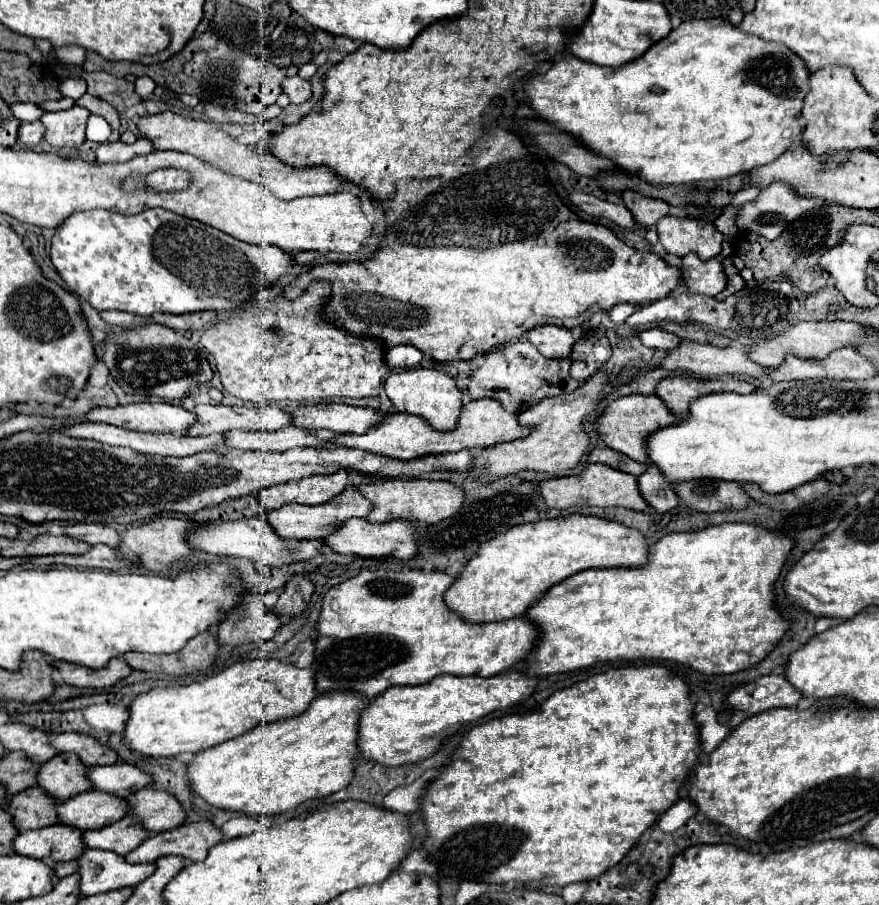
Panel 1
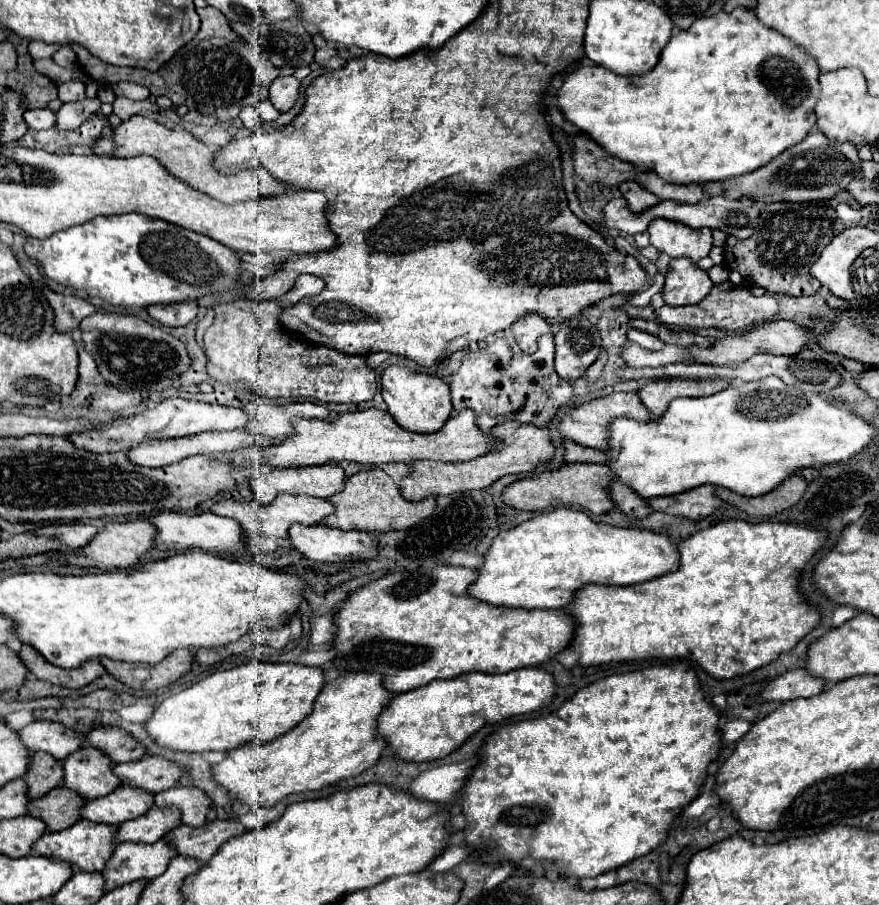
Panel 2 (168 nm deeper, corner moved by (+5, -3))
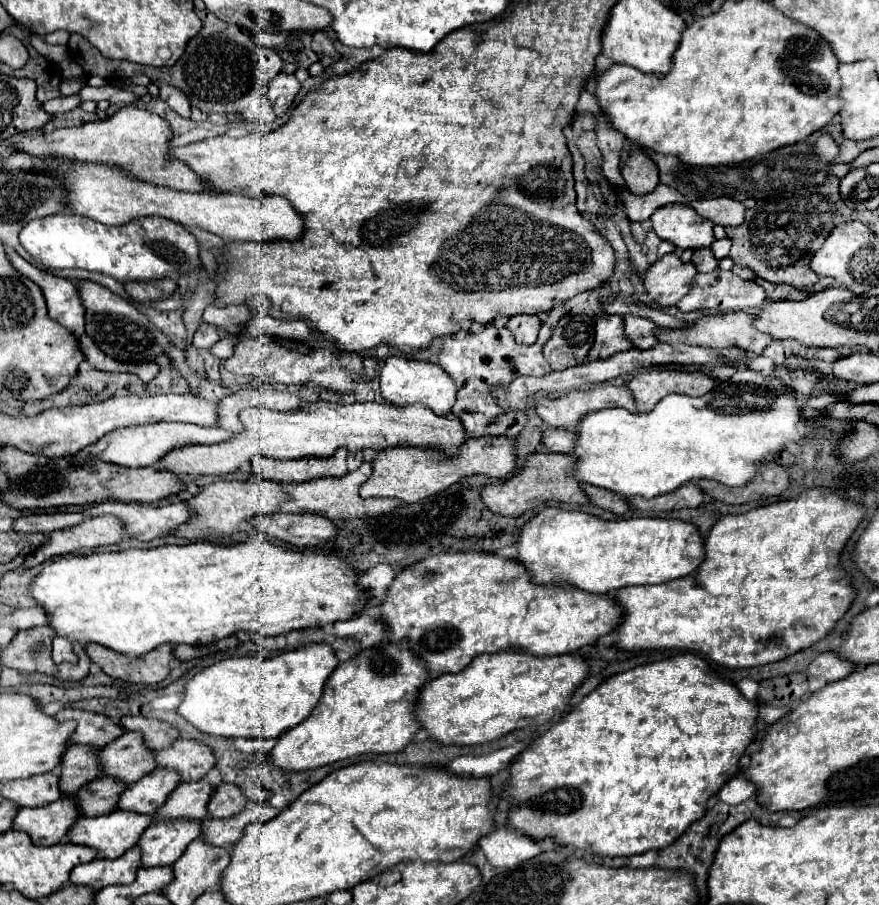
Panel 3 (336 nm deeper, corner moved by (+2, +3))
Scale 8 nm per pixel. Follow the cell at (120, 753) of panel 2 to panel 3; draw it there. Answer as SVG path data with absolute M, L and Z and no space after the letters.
M121 717L119 725L125 731L141 733L145 747L153 749L153 751L169 747L179 737L177 729L169 727L167 723L161 723L161 721L155 721L155 719L147 719L147 717Z

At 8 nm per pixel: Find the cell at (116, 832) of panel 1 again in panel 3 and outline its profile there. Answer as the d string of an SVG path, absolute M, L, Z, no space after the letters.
M207 781L177 785L169 799L153 813L155 821L175 821L175 819L205 819L207 801L211 797L213 785Z

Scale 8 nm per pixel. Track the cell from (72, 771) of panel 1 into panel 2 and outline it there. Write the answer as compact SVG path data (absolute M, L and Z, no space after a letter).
M84 747L64 761L64 785L78 791L84 799L98 799L114 791L118 785L118 779L114 771L110 771L114 763L106 759L100 751L94 751L94 747Z

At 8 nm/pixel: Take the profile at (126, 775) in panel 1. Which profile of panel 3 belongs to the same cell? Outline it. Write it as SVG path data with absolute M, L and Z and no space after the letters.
M177 739L171 747L155 751L153 759L161 769L173 769L179 773L181 783L199 781L209 769L213 769L213 753L197 741Z

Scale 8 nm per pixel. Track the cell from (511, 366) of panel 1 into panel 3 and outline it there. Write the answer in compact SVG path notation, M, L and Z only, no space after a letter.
M557 317L553 321L547 321L541 325L539 339L535 345L525 347L517 345L513 333L503 327L497 329L493 325L487 325L479 333L463 333L459 337L445 337L443 339L443 351L439 355L439 365L449 373L449 377L457 385L457 401L453 405L453 413L461 419L461 423L467 429L469 437L483 437L483 435L505 435L515 439L527 425L529 417L525 411L509 411L505 413L499 403L493 399L493 387L507 389L509 383L519 375L533 375L533 377L545 377L553 373L549 363L543 357L543 345L551 337L553 329L557 327Z

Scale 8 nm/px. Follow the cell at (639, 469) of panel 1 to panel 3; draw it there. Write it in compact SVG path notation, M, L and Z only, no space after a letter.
M547 427L543 431L543 445L553 453L571 453L575 449L575 441L577 441L575 431L553 427Z

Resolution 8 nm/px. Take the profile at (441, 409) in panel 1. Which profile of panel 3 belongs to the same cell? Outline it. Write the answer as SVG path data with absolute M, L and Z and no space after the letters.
M391 356L381 365L381 395L387 403L407 407L413 403L421 403L429 407L435 415L451 415L451 407L455 403L457 387L451 377L435 363L429 361L411 361L402 356Z

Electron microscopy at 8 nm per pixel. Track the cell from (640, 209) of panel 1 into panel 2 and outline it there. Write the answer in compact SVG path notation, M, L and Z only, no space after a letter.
M626 181L618 189L620 189L622 197L628 201L630 209L636 211L636 213L638 211L644 211L648 207L654 207L660 201L654 193L650 193L648 189L644 189L638 181Z

